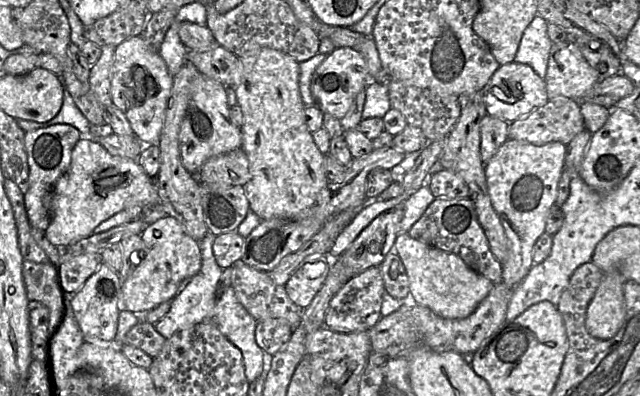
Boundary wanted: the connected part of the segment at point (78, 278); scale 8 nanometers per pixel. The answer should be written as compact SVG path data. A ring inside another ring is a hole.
M99 253L80 254L62 261L58 275L66 295L78 291L102 263Z

